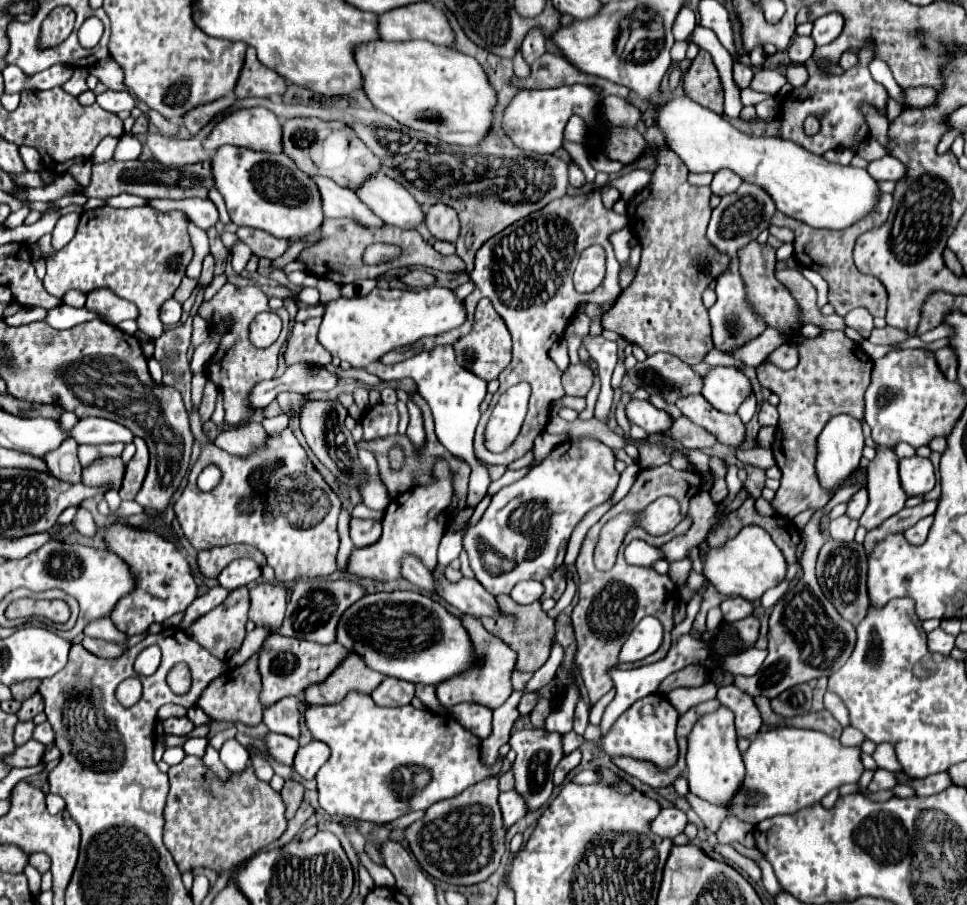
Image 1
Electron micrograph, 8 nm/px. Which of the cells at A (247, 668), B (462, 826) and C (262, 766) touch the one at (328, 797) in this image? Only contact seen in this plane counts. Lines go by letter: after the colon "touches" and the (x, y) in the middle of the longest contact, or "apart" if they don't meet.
A: apart
B: touches (461, 792)
C: apart

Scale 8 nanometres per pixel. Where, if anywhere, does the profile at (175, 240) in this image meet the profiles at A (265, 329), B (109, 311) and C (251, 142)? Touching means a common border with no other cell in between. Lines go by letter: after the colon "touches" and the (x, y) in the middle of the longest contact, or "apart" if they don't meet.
A: apart
B: touches (119, 297)
C: apart

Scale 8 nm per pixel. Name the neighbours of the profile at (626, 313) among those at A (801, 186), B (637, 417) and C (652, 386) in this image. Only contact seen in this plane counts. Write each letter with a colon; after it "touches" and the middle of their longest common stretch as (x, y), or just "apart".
A: touches (679, 158)
B: apart
C: touches (673, 355)

